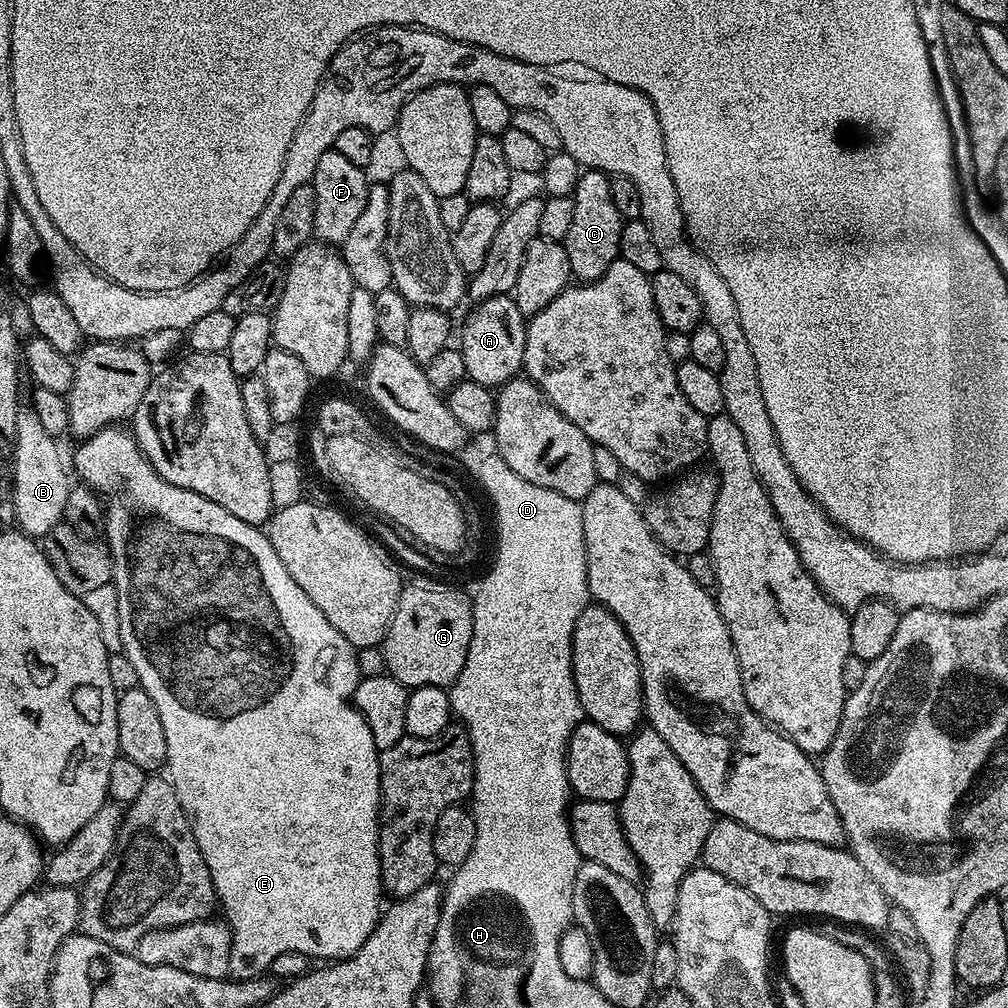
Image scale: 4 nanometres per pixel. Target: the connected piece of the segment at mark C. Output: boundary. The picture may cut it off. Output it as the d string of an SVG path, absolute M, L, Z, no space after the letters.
M581 171L578 186L572 192L574 218L570 221L570 234L563 240L566 258L570 258L572 276L577 281L587 282L602 278L606 270L620 256L620 229L622 217L614 206L610 194L610 176L607 172Z

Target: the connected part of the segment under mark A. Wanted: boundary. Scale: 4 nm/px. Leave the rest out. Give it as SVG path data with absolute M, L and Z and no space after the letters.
M511 295L491 296L479 301L464 324L458 347L466 362L465 377L484 388L499 389L507 380L517 379L524 367L526 318Z

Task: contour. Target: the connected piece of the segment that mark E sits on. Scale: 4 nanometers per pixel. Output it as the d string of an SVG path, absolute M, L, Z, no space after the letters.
M120 426L103 428L101 432L95 432L93 436L77 443L80 445L77 446L76 453L72 456L72 462L70 458L70 464L72 468L76 467L77 474L84 479L81 481L86 482L87 487L91 488L93 492L102 494L106 501L102 536L106 541L108 553L112 556L112 583L118 590L118 626L122 626L123 653L130 658L130 662L134 662L134 670L138 670L140 687L146 694L150 694L150 698L154 698L154 706L158 706L158 718L162 718L162 731L166 733L166 758L168 759L166 776L171 780L174 790L178 794L178 802L190 822L194 842L198 842L198 850L210 870L210 878L212 885L216 888L219 907L221 909L224 907L222 916L228 929L232 932L228 976L234 980L254 980L257 976L265 975L271 969L274 958L278 958L278 954L283 952L297 952L315 959L317 956L320 959L317 961L320 962L346 960L368 941L382 915L382 903L380 904L380 896L382 897L380 883L380 752L374 746L374 738L370 738L370 726L366 726L366 718L362 718L362 714L352 703L354 690L362 679L356 661L357 649L353 648L350 642L346 642L346 638L342 638L342 634L338 634L338 630L334 630L334 626L330 626L330 622L326 622L326 614L322 614L322 610L318 610L318 606L314 606L314 602L310 602L310 598L306 598L306 590L302 590L302 586L298 586L298 582L294 582L294 578L290 578L290 570L286 570L286 566L282 566L282 558L278 558L278 554L274 554L274 546L257 525L242 522L242 518L234 518L234 514L230 514L230 510L222 510L222 506L210 502L210 498L202 498L202 494L194 494L189 488L179 488L166 483L153 470L152 463L145 458L144 451L138 446L136 437L132 435L131 431L124 429L123 432L122 429L123 427Z

